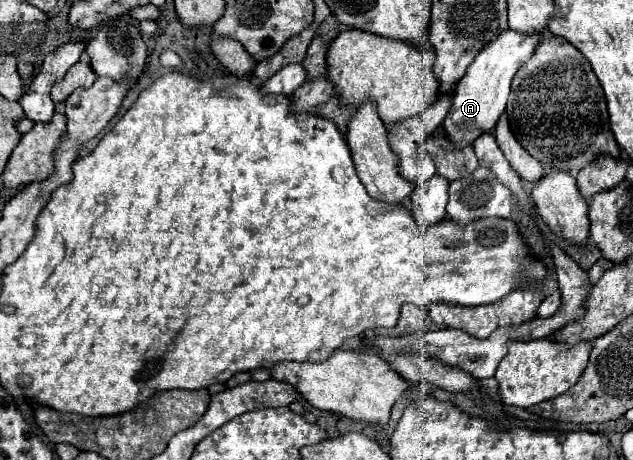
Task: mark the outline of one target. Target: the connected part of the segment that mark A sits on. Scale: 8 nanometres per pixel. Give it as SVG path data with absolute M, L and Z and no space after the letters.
M508 29L500 33L500 37L492 41L492 45L484 47L478 53L476 61L468 67L468 73L460 79L460 85L456 85L450 97L450 111L442 123L450 143L454 143L456 147L468 147L480 135L494 129L506 109L512 77L516 75L516 69L534 53L538 41L540 37L520 37L520 33L512 33Z

